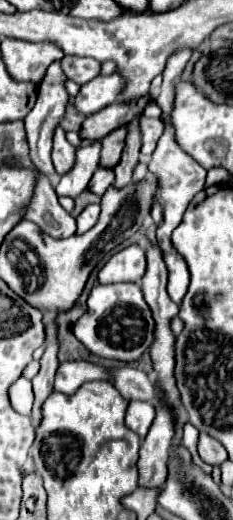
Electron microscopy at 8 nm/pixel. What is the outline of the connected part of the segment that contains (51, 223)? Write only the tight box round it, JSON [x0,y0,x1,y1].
[25,174,75,238]

